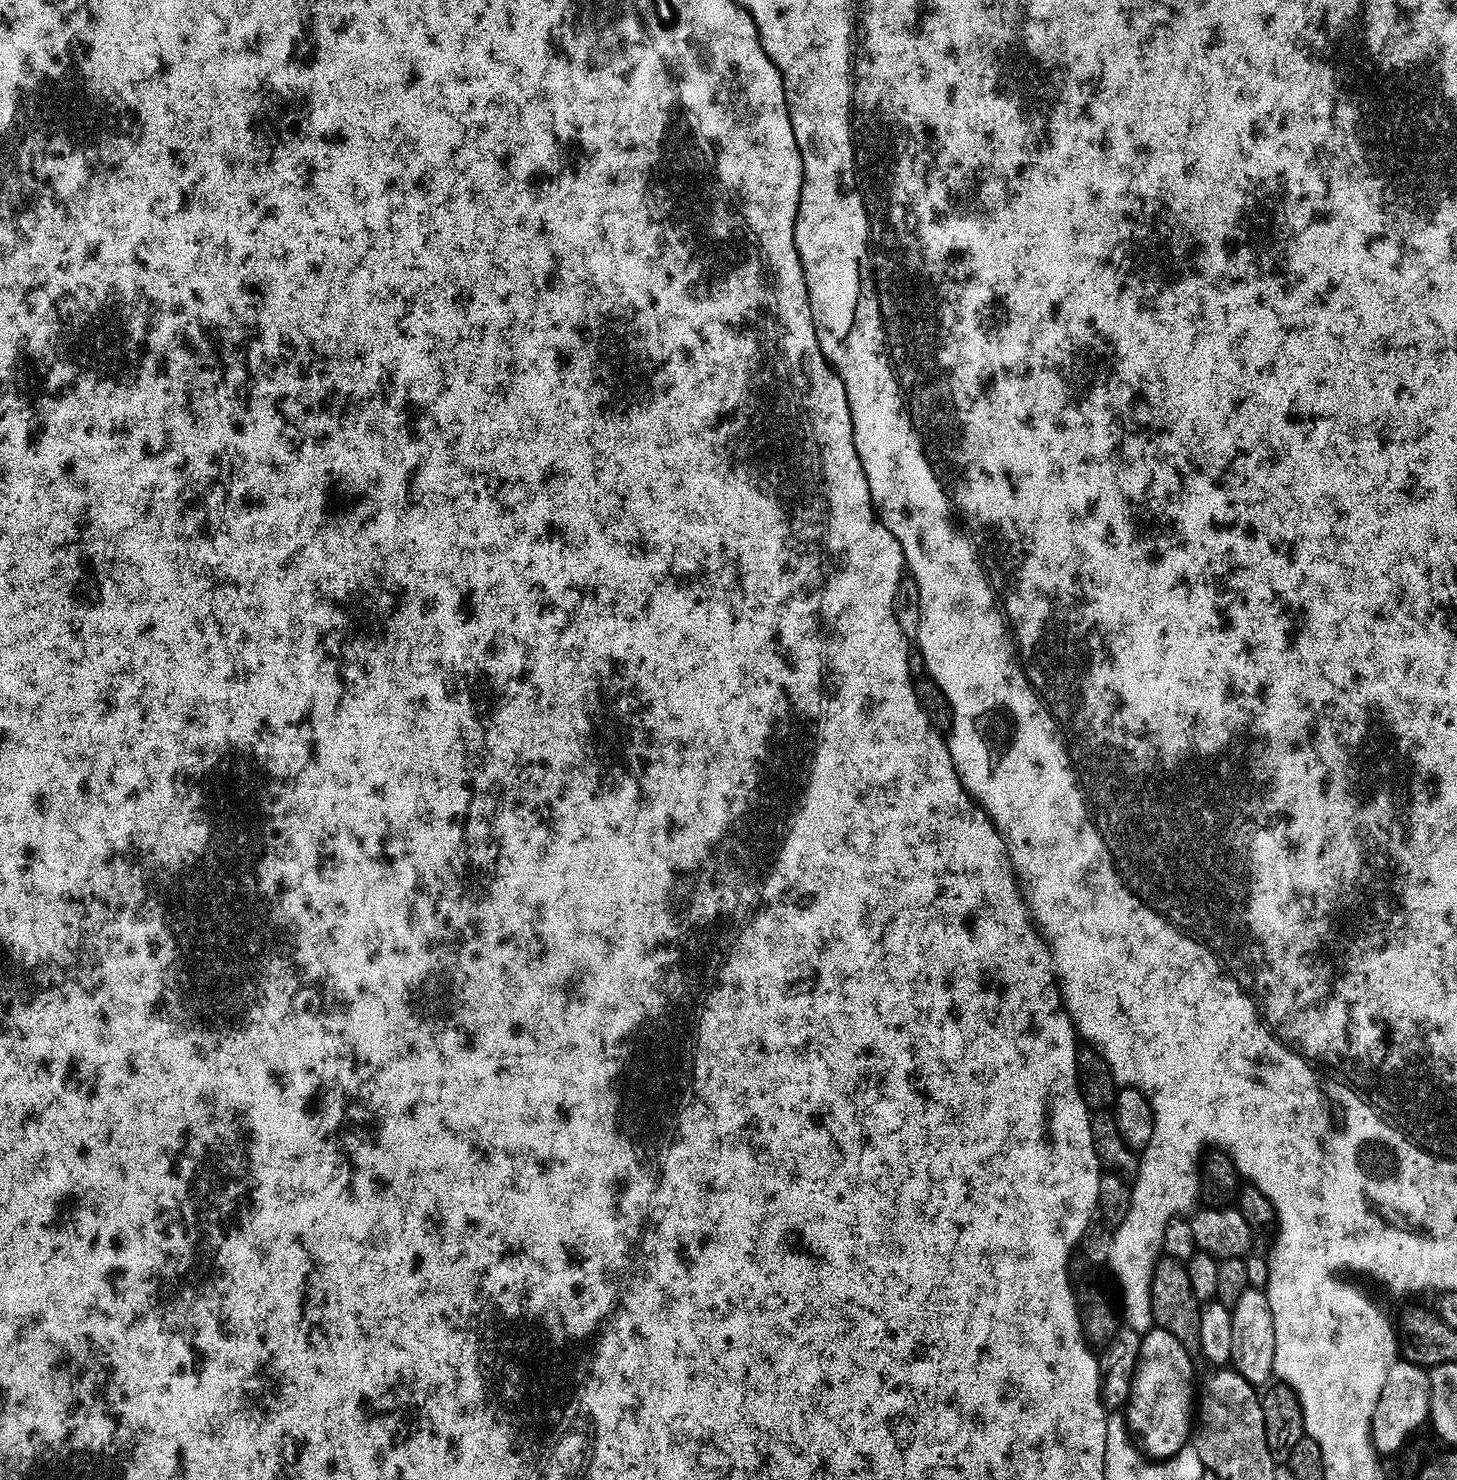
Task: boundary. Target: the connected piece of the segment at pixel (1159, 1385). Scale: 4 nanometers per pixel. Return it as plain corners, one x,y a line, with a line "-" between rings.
1154,1330
1143,1337
1140,1345
1140,1363
1136,1365
1136,1377
1132,1380
1126,1419
1137,1441
1164,1440
1164,1460
1171,1460
1182,1449
1189,1447
1194,1432
1192,1383
1196,1380
1196,1372
1192,1369
1192,1356
1188,1353
1191,1351
1178,1338
1174,1338
1174,1334
1170,1334
1170,1340
1176,1348
1150,1344
1150,1338
1154,1338

